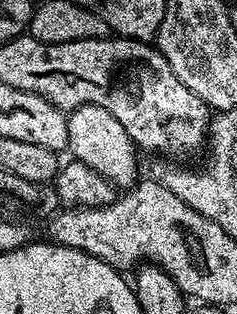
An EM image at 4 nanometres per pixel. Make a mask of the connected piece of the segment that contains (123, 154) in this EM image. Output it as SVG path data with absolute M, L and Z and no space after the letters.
M82 105L67 113L67 126L69 127L69 139L67 149L74 160L85 163L85 167L91 167L97 171L116 190L126 191L136 184L139 173L139 157L137 146L131 140L129 131L105 111L105 107L96 105Z

